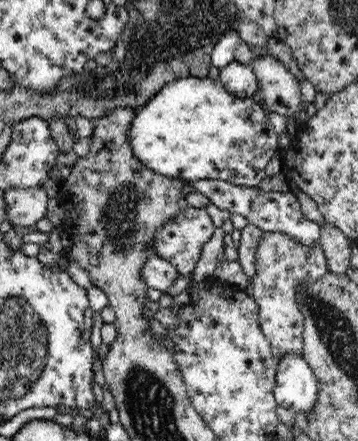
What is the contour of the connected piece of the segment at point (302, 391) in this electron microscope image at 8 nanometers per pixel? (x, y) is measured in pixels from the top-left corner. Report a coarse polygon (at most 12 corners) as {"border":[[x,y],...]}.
{"border":[[302,354],[281,357],[278,405],[314,411],[319,383]]}

